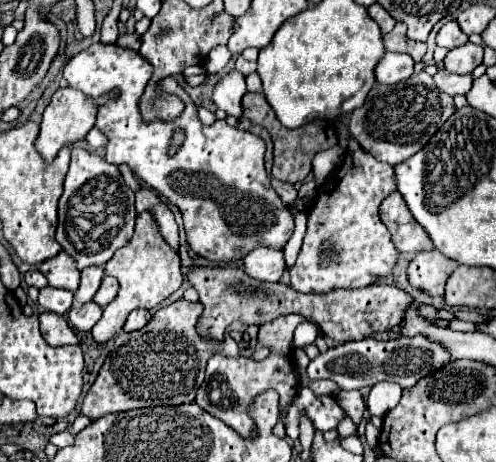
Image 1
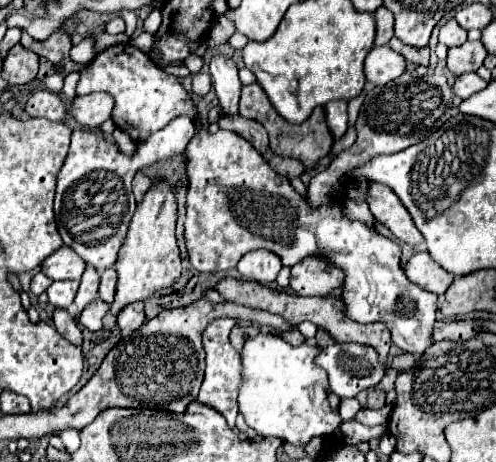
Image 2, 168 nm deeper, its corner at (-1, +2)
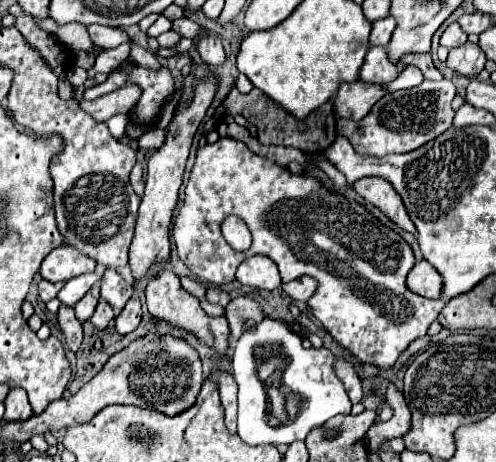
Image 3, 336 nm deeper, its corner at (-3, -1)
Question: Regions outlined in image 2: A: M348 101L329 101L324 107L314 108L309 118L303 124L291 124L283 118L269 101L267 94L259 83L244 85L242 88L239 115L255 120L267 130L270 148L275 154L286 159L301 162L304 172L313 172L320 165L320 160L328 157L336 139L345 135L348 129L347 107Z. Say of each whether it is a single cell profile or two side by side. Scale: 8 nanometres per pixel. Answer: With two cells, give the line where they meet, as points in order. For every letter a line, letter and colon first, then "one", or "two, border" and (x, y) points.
A: two, border (324, 107), (326, 124), (329, 131), (336, 138)

